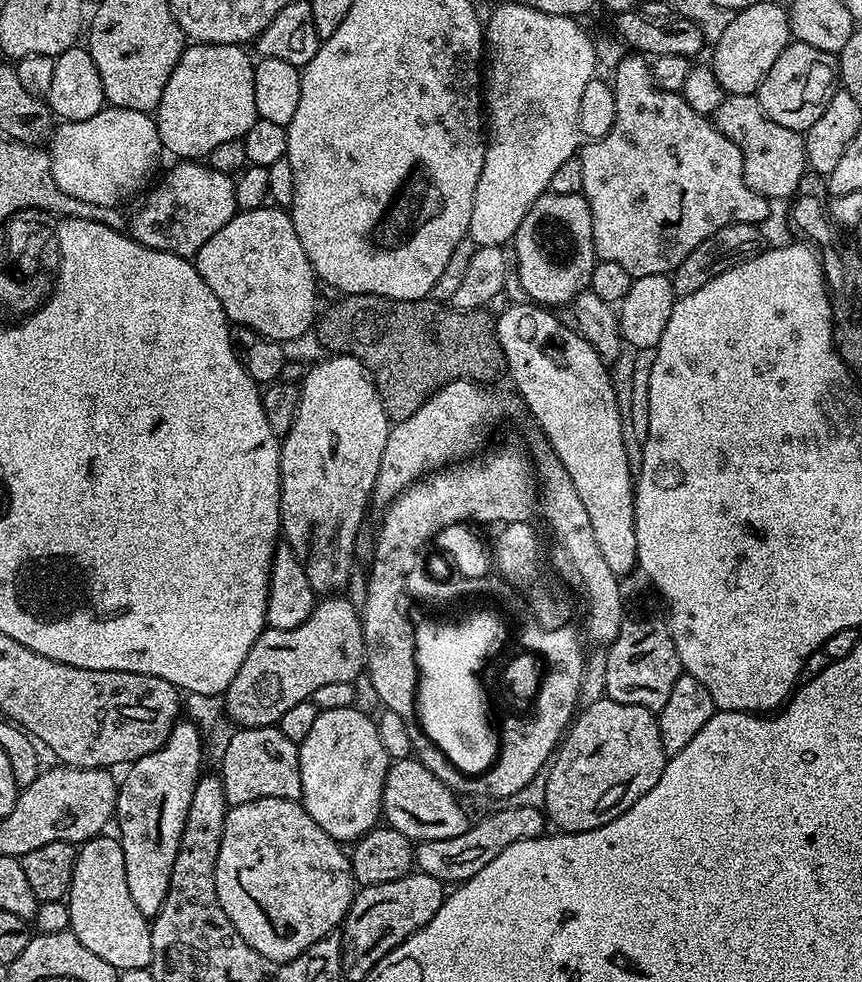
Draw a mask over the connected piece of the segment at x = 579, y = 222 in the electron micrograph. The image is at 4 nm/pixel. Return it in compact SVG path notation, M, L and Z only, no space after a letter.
M547 191L544 195L539 196L534 202L534 206L530 206L530 210L526 214L526 218L522 218L522 222L518 226L516 235L514 237L514 245L516 244L516 260L514 256L514 276L520 279L520 288L525 292L529 301L535 302L541 306L556 306L552 304L564 304L564 306L571 305L572 301L576 299L579 292L585 291L592 283L592 271L598 259L596 251L594 250L594 234L592 233L592 215L590 214L590 206L588 200L579 192L574 194L554 194Z

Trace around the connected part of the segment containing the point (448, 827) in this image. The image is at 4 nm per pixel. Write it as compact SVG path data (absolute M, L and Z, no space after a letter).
M393 759L388 765L384 793L382 794L383 819L387 827L398 830L407 840L437 840L454 838L470 827L470 819L462 805L456 801L453 789L440 781L439 775L431 772L416 760Z

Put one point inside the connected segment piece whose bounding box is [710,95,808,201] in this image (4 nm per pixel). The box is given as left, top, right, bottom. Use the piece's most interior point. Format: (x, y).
(775, 161)

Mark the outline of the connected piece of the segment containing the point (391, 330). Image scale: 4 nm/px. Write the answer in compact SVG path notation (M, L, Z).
M344 294L340 300L329 303L324 309L319 313L314 333L329 348L329 353L358 358L358 362L376 383L389 421L410 418L418 406L425 404L442 386L455 380L489 382L505 375L508 363L496 337L493 313L488 313L488 310L465 310L431 298L391 300L388 296L355 294Z

